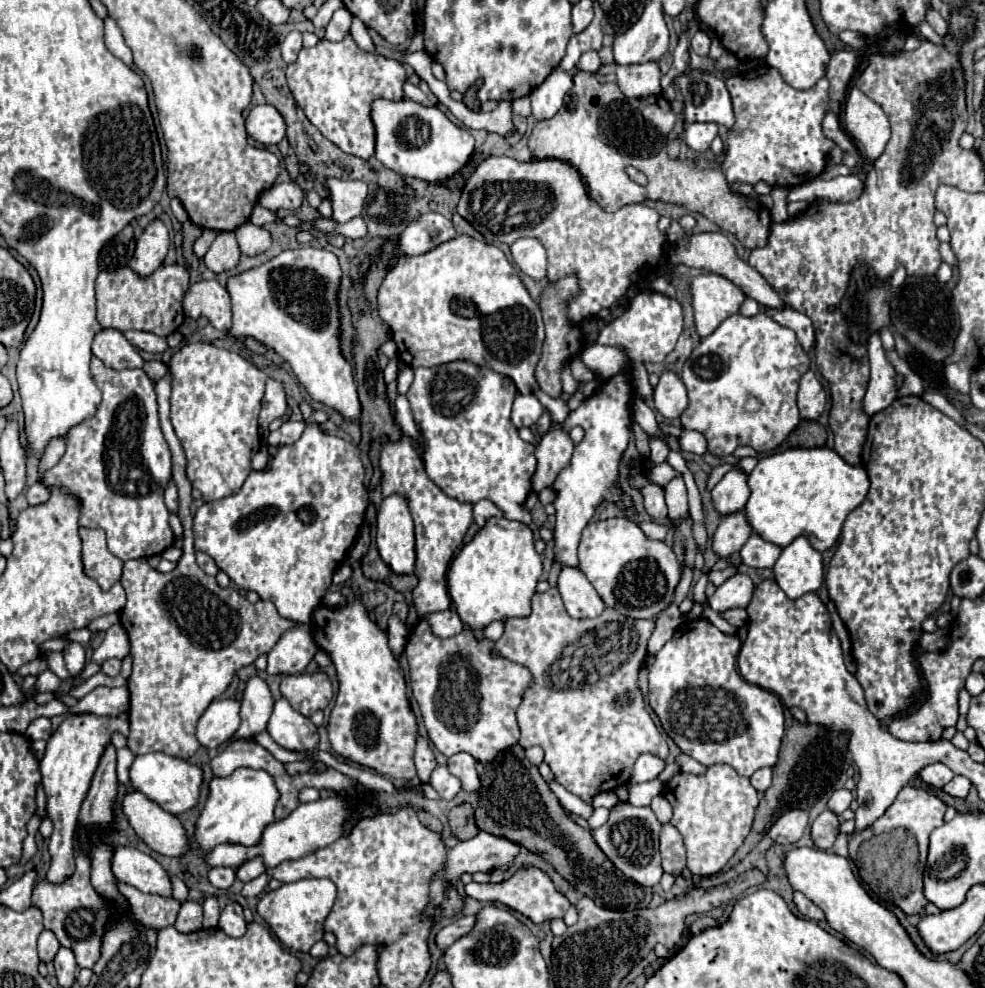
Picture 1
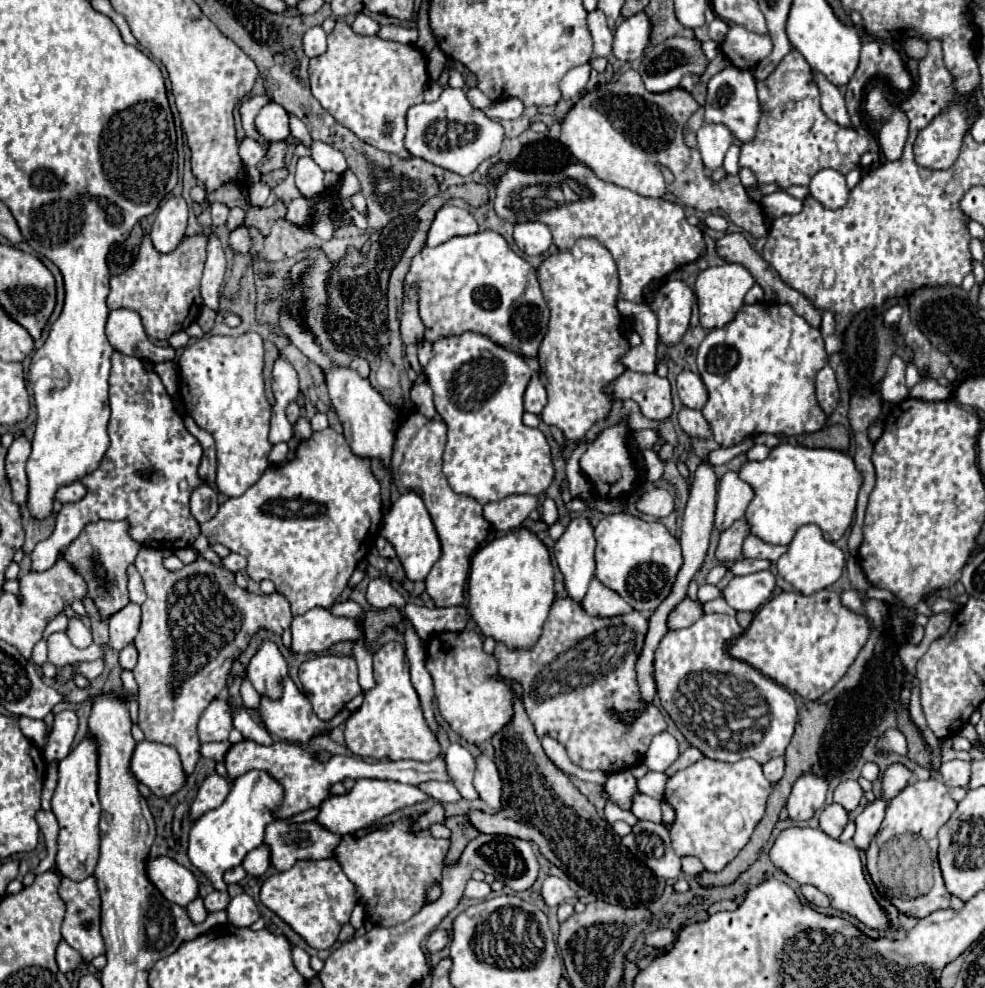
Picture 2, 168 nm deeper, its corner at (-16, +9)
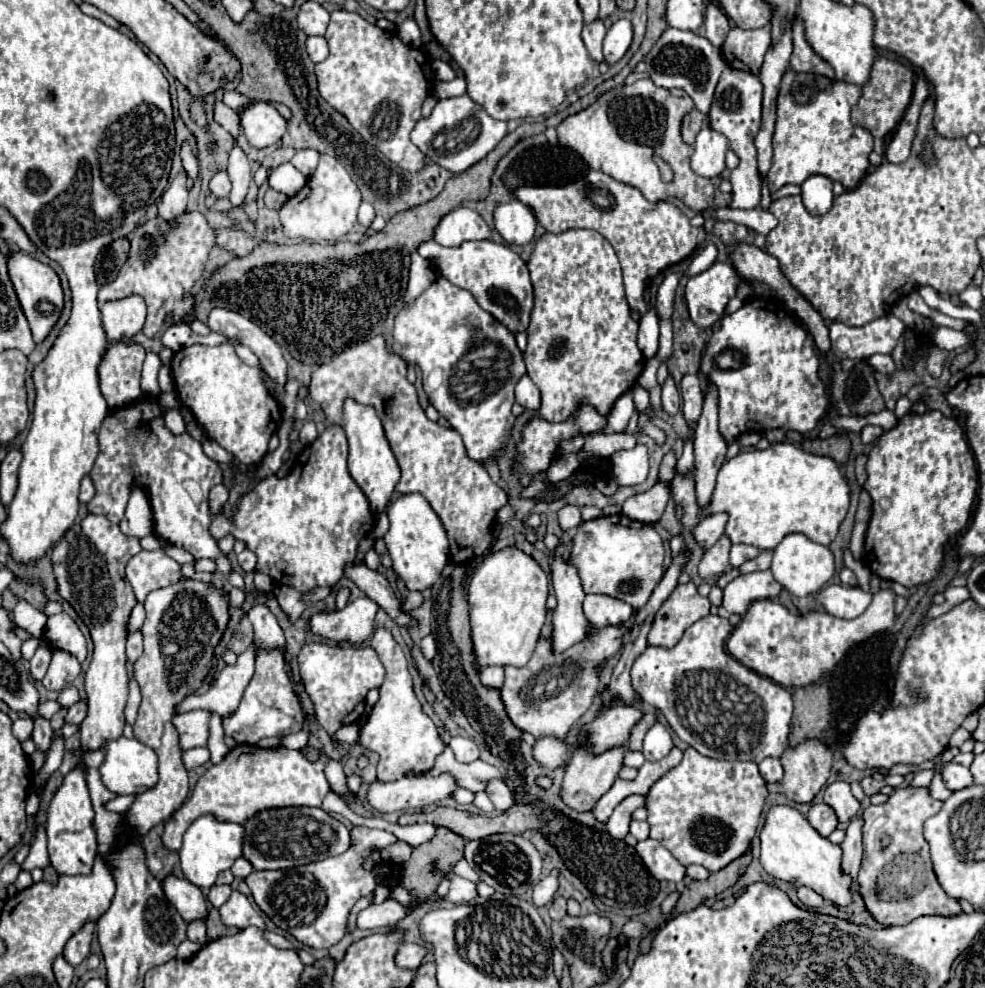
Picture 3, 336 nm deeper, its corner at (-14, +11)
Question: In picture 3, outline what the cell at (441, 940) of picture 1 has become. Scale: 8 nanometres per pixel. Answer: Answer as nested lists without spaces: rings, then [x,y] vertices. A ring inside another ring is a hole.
[[[402,944],[402,946],[398,946],[398,954],[394,956],[394,962],[398,962],[400,968],[412,970],[412,968],[418,968],[422,964],[422,958],[426,954],[428,954],[428,950],[424,946]]]

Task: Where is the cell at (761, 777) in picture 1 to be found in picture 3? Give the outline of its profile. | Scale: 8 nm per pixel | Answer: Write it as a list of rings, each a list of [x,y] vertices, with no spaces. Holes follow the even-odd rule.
[[[764,758],[760,764],[760,774],[766,782],[780,782],[782,780],[782,764],[778,758]]]

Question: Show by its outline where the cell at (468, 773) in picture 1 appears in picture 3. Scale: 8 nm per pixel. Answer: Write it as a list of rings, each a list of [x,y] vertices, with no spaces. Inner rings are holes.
[[[490,780],[488,786],[486,786],[486,794],[488,794],[488,798],[492,800],[492,804],[500,812],[506,812],[514,804],[512,790],[504,782],[500,782],[500,780]]]

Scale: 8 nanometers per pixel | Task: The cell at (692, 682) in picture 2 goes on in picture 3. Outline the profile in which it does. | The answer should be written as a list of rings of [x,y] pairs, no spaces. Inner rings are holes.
[[[706,616],[692,624],[674,648],[648,646],[644,654],[640,654],[632,664],[632,688],[642,704],[660,710],[676,736],[688,746],[696,748],[700,754],[716,760],[752,760],[760,764],[768,756],[778,758],[788,746],[792,694],[788,692],[788,688],[756,674],[754,670],[742,666],[736,658],[732,658],[726,652],[726,640],[730,634],[732,626],[726,618]]]

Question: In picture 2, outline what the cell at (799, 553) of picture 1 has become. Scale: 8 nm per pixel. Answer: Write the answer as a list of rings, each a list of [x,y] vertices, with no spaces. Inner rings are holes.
[[[808,524],[796,532],[794,540],[788,544],[788,552],[784,556],[780,556],[776,566],[778,566],[778,574],[786,582],[790,582],[798,592],[814,594],[818,590],[832,586],[842,576],[844,554],[834,542],[828,542],[822,536],[822,532],[820,532],[820,528],[816,528],[816,524]]]

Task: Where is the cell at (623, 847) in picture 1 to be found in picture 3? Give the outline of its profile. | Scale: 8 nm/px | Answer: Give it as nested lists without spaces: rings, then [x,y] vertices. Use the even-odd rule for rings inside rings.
[[[642,840],[636,846],[638,856],[642,858],[644,866],[654,874],[658,880],[668,880],[668,882],[682,882],[686,876],[686,868],[658,842],[658,840]]]

